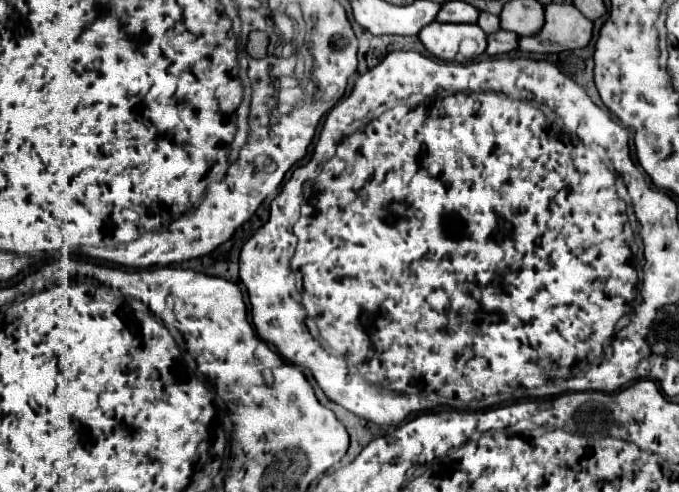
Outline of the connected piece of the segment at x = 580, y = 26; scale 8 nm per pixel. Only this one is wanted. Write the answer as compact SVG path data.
M551 3L545 7L545 23L539 33L519 37L519 49L527 53L559 53L583 49L593 37L593 23L573 5Z

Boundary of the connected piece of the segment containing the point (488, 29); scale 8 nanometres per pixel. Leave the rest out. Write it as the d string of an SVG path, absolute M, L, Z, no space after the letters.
M481 11L481 13L479 13L477 23L479 23L479 27L481 27L481 29L483 29L487 35L489 35L489 33L499 31L499 17L497 17L497 15L491 15L491 13Z

